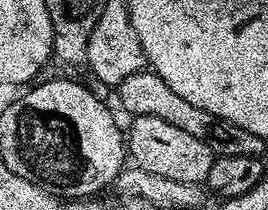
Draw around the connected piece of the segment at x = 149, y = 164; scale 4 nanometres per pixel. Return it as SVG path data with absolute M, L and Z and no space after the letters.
M135 116L129 121L130 132L125 133L126 151L133 167L144 170L148 174L156 174L156 178L168 178L172 182L205 185L208 170L212 170L214 151L200 138L192 138L184 130L172 126L172 122L164 122L164 118L155 116Z

